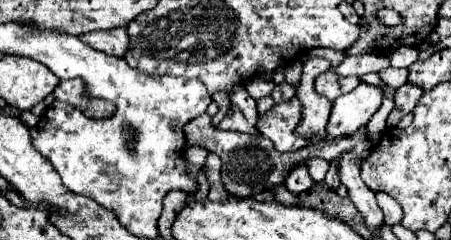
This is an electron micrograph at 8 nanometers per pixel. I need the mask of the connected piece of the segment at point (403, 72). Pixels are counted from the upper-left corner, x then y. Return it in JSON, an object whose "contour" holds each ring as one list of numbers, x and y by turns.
{"contour":[[386,68,386,70,382,70,380,72,380,78,386,82,386,84,390,84,392,88,400,88,400,86,404,86,408,80,406,80,406,76,408,76,408,70,406,68]]}

